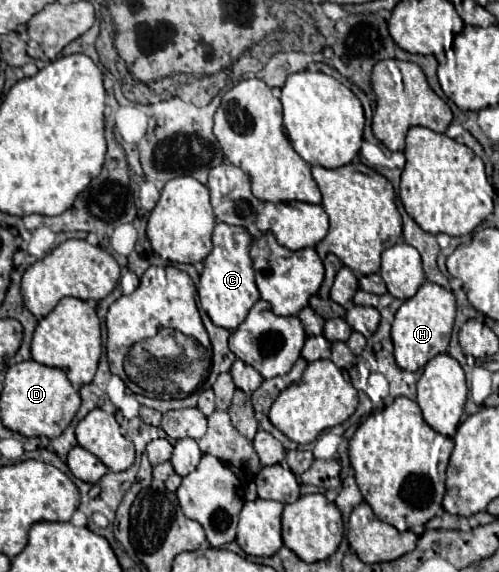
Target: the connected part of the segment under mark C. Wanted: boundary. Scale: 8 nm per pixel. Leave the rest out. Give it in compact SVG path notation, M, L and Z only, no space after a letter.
M217 223L213 229L213 251L207 255L205 269L201 273L201 281L197 287L199 303L211 321L227 331L235 331L239 323L247 317L249 309L259 301L259 291L255 285L255 273L249 257L251 235L233 225Z

